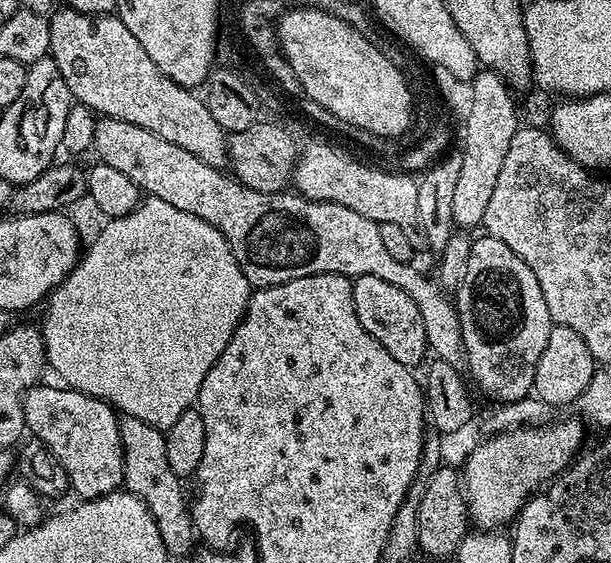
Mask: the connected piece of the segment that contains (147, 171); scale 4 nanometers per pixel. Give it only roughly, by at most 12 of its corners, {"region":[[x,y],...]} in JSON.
{"region":[[144,126],[93,155],[216,226],[255,289],[321,272],[392,282],[426,347],[463,363],[455,301],[375,220],[261,192]]}

